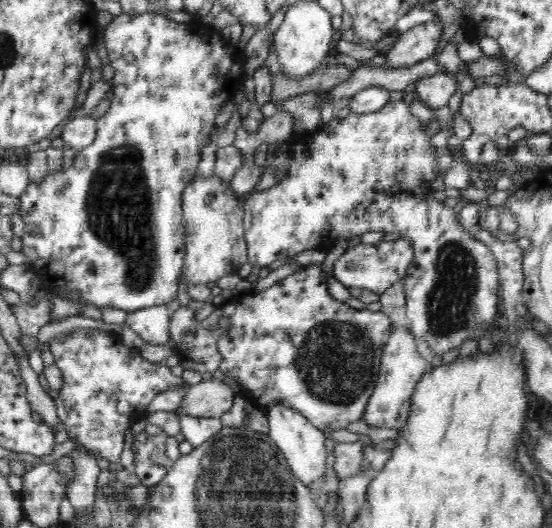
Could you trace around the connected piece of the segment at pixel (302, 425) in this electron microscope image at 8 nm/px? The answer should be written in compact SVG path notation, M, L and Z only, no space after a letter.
M275 402L265 410L269 420L270 438L277 444L279 450L286 457L291 470L299 482L303 483L309 490L322 488L325 484L324 474L326 471L325 435L318 427L311 424L309 420L299 411L283 406L283 402Z

